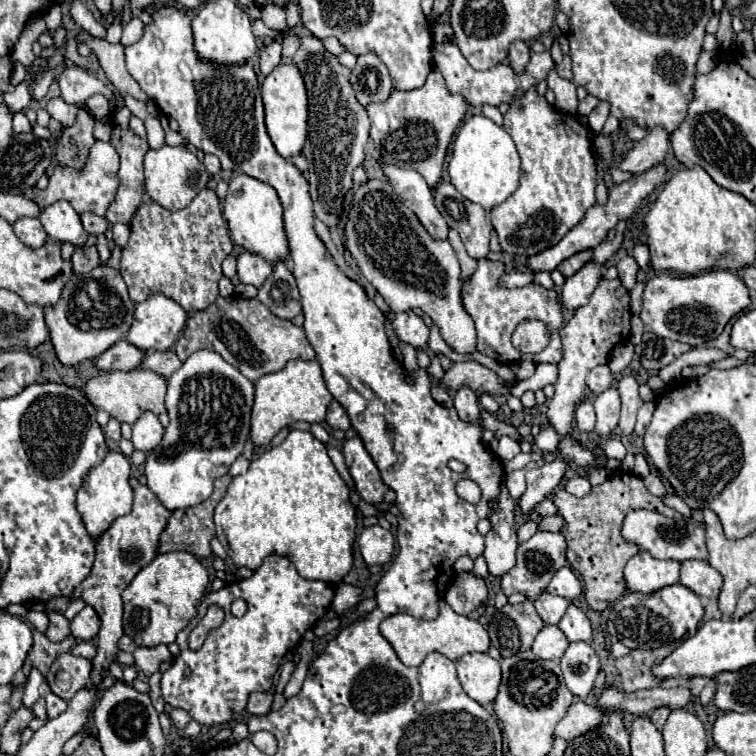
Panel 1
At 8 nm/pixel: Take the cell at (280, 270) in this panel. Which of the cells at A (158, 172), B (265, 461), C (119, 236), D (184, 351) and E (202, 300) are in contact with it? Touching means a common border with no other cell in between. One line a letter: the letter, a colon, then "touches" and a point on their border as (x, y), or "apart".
A: apart
B: apart
C: apart
D: touches (271, 311)
E: apart

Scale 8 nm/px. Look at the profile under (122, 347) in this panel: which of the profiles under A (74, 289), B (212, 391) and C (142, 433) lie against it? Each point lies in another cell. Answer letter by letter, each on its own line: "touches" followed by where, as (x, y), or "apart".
A: touches (108, 348)
B: apart
C: apart

